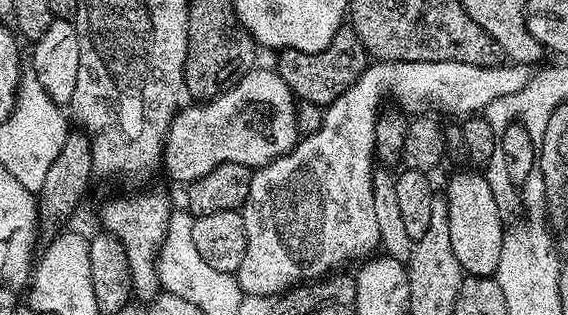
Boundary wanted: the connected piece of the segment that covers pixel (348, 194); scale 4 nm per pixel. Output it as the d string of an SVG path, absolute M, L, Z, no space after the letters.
M462 61L369 62L358 81L323 108L321 128L316 133L303 136L285 155L253 170L250 193L242 208L246 253L242 253L242 265L234 273L245 296L275 296L293 285L325 276L346 259L354 259L358 255L371 256L380 247L378 224L374 217L372 173L376 154L376 120L382 110L380 102L391 91L405 91L414 106L424 107L420 109L437 107L448 117L472 117L483 112L498 97L507 99L518 93L528 84L529 78L529 68L523 63L482 67Z

